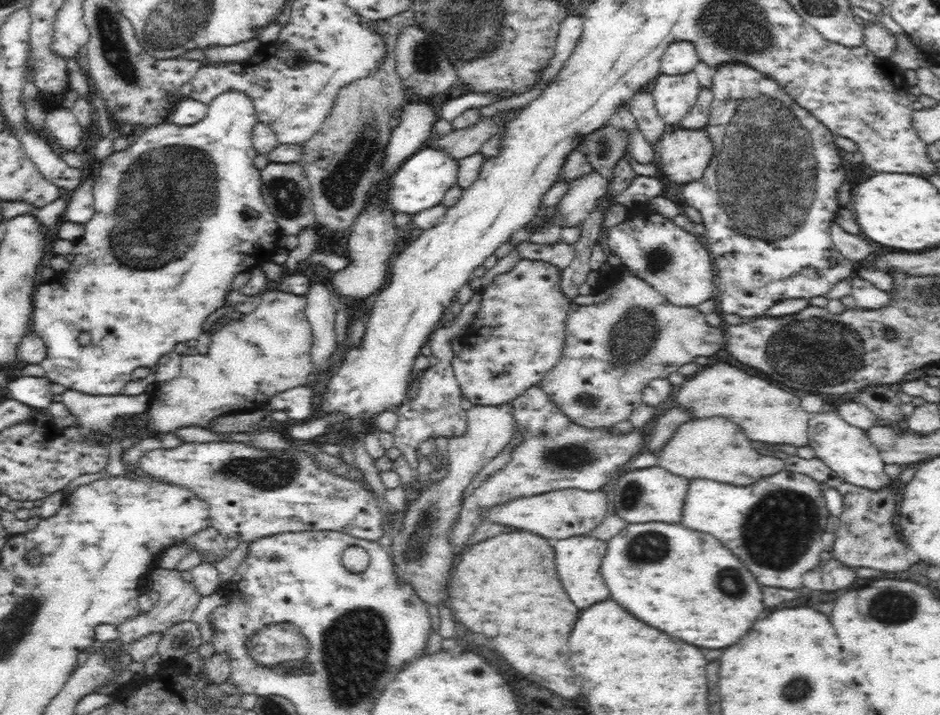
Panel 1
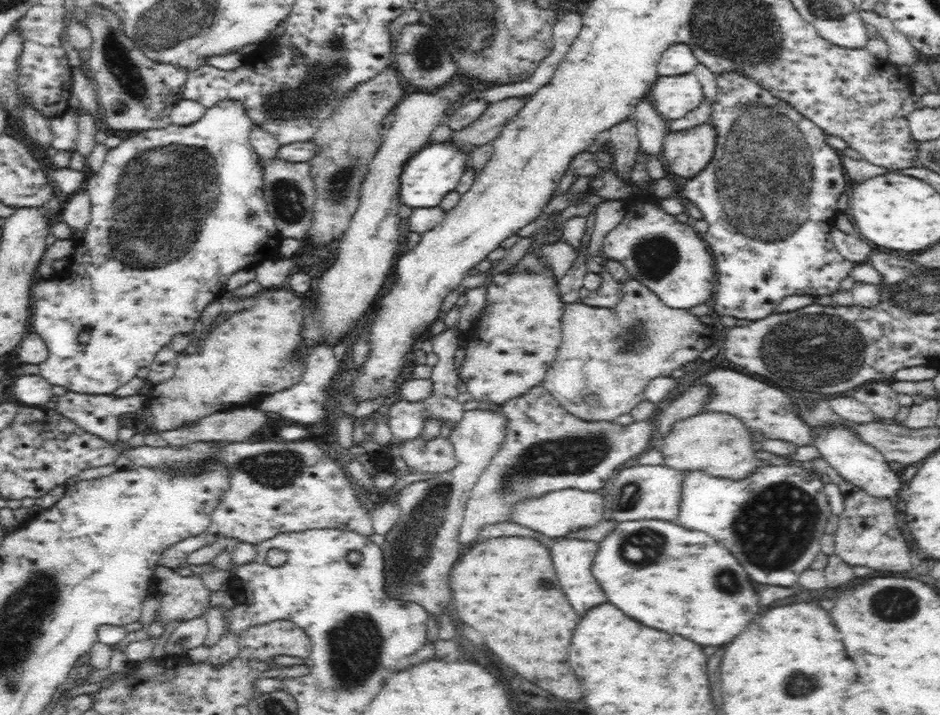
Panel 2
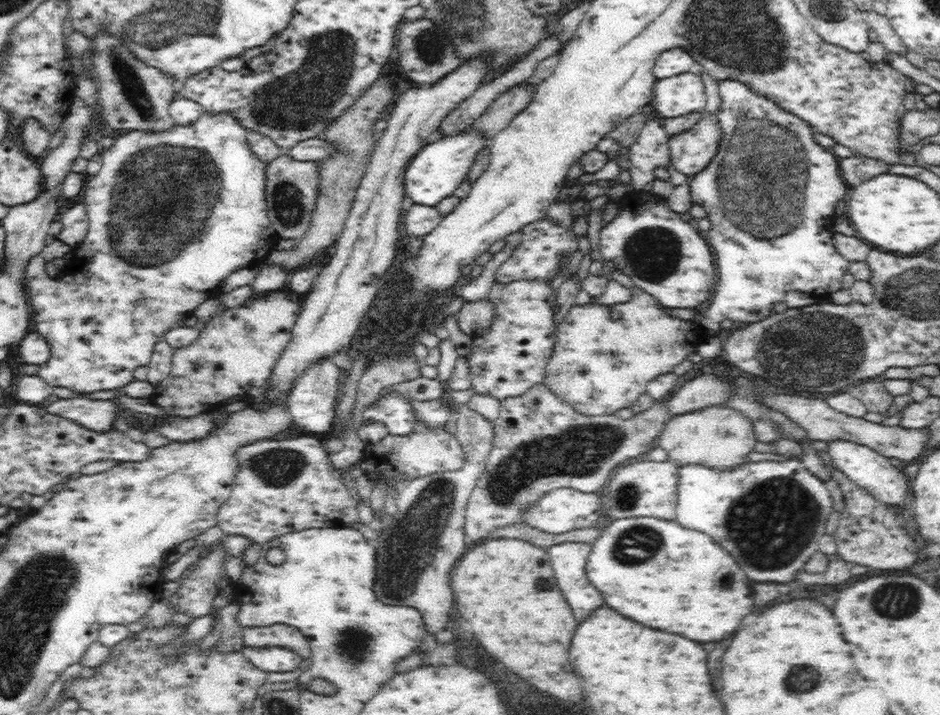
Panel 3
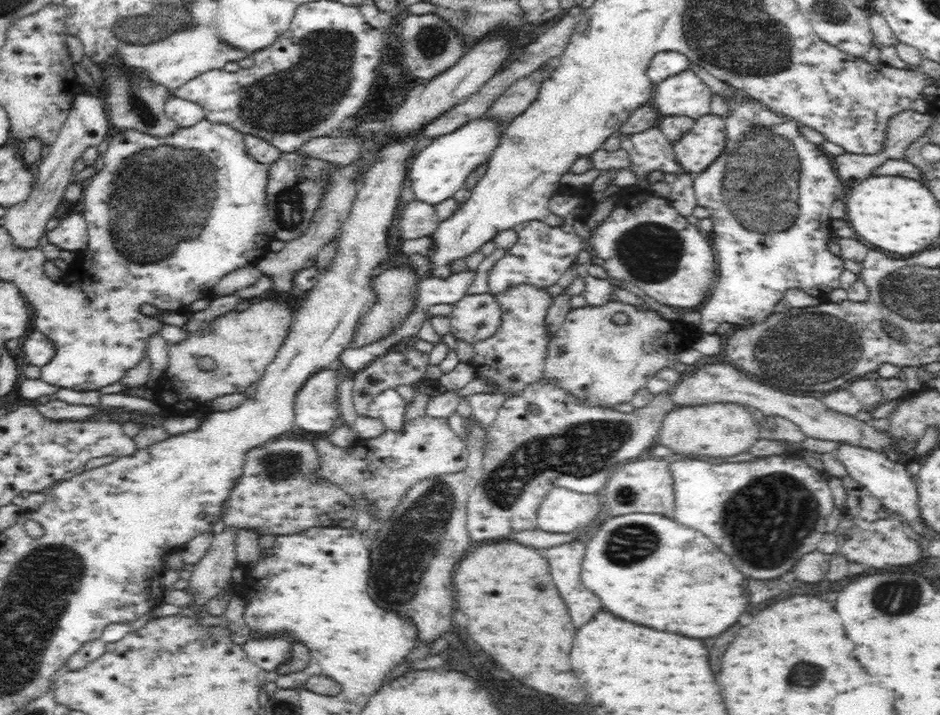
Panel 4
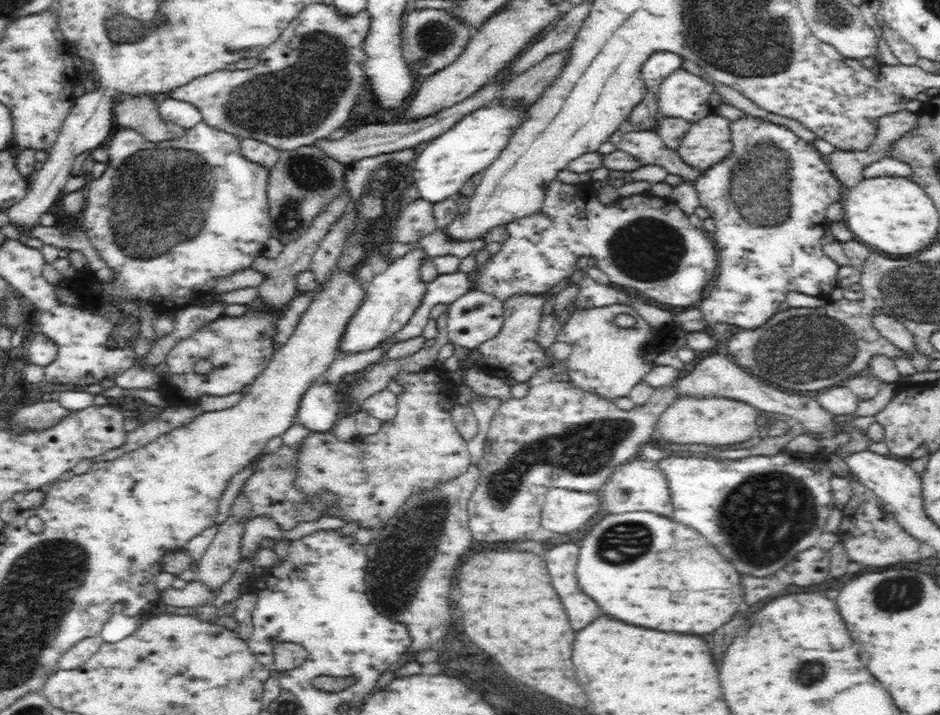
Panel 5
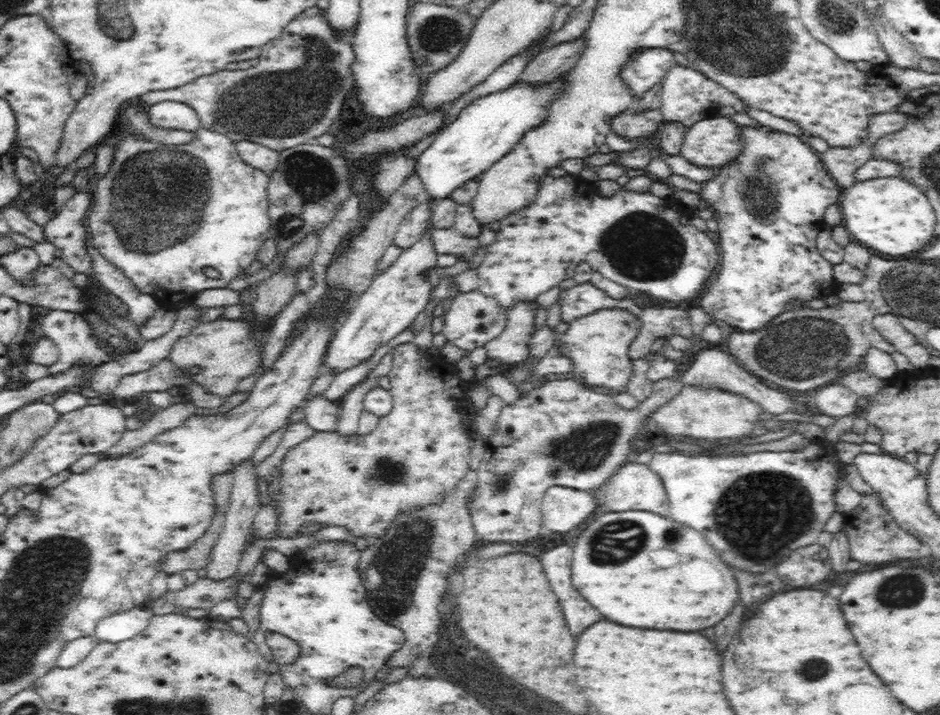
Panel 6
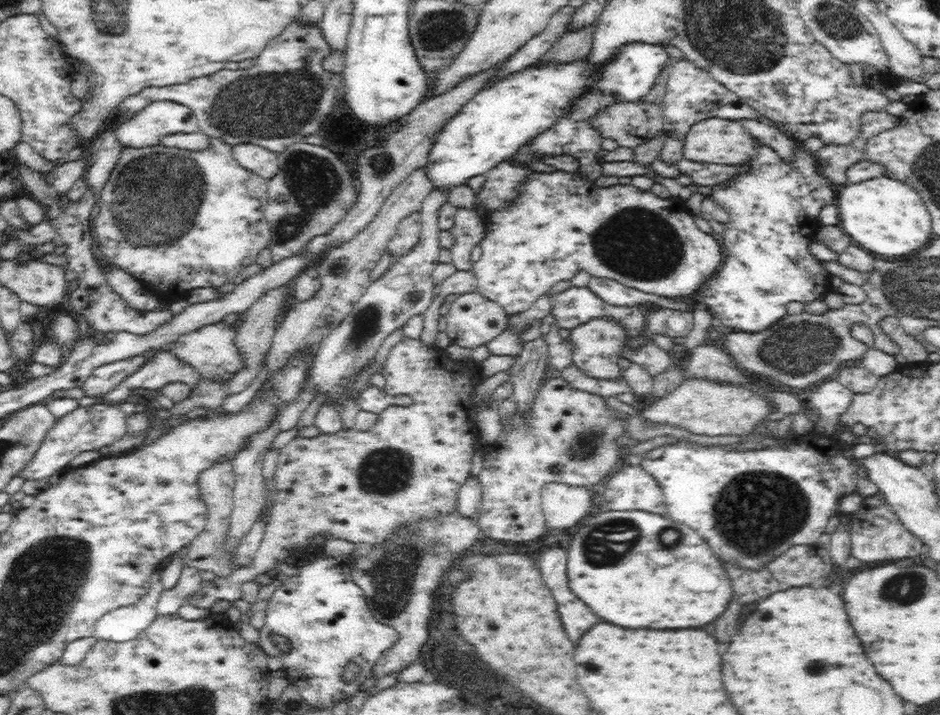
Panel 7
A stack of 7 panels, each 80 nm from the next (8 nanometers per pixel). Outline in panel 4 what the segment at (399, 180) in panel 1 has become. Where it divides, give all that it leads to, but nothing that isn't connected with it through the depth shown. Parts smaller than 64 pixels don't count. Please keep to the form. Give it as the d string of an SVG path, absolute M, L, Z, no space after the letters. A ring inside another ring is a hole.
M484 116L470 120L468 124L454 132L433 139L432 143L410 159L408 164L415 199L435 205L452 198L466 182L469 174L490 160L494 148L500 144L502 130L504 127L499 124L498 120Z

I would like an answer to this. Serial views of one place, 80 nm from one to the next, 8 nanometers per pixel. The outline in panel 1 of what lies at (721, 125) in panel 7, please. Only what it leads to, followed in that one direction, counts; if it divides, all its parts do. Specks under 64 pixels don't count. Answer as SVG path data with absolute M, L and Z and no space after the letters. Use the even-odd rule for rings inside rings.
M704 127L696 130L676 129L671 133L664 133L654 146L656 157L654 161L664 179L671 180L673 186L688 184L702 178L706 167L714 154L714 145Z

